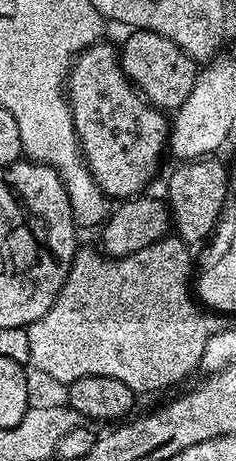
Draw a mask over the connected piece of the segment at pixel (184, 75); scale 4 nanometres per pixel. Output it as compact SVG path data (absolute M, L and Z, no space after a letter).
M132 31L122 45L121 64L133 84L138 86L149 101L166 111L175 111L196 87L198 65L189 53L157 33Z

